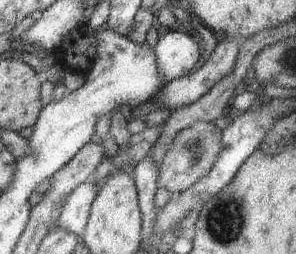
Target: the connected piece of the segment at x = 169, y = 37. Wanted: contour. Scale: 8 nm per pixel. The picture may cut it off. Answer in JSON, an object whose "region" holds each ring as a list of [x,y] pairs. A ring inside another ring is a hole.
{"region":[[[174,30],[161,32],[154,50],[160,72],[168,83],[189,76],[191,69],[201,59],[201,49],[195,41],[195,36]]]}

